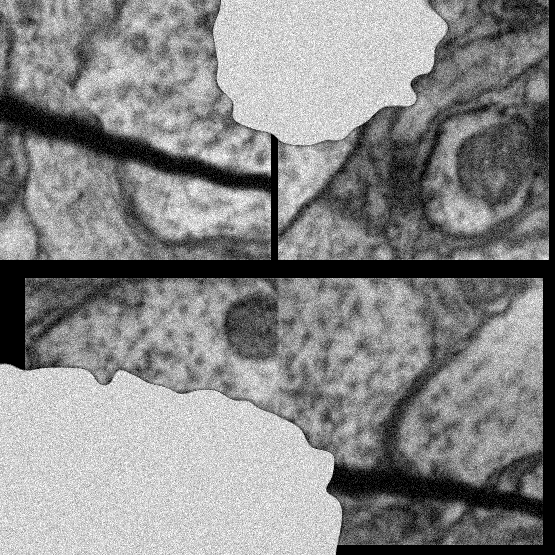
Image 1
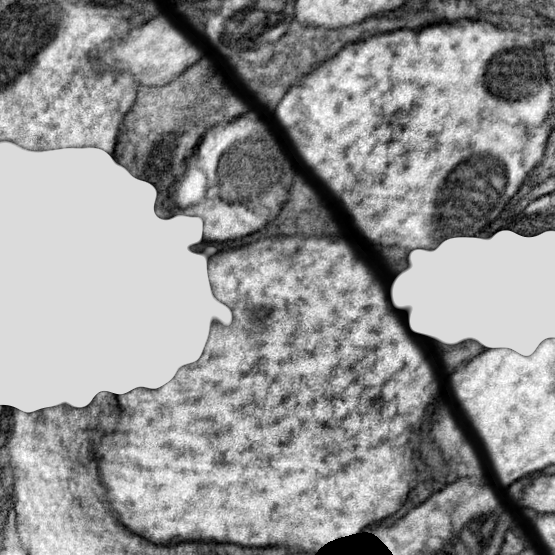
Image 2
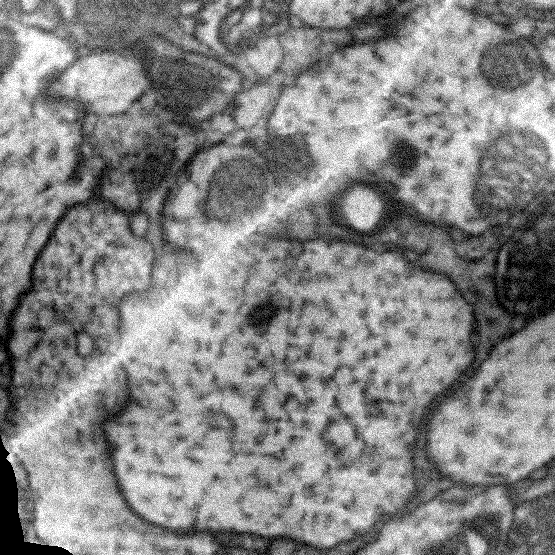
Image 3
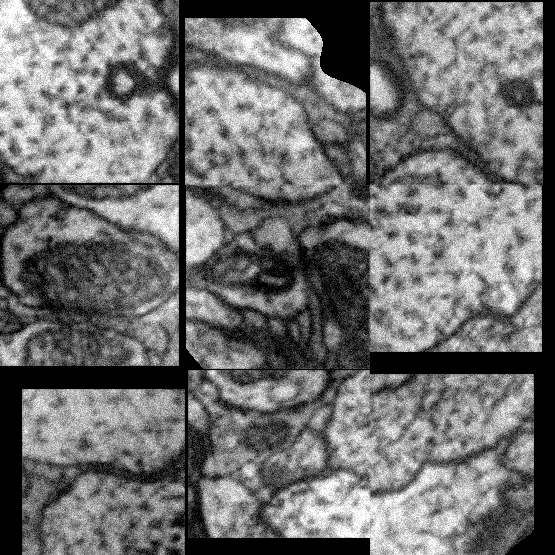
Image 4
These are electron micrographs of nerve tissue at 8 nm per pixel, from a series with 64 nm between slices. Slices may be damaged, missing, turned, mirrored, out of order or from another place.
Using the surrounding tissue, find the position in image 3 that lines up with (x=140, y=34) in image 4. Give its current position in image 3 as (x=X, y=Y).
(x=429, y=199)

